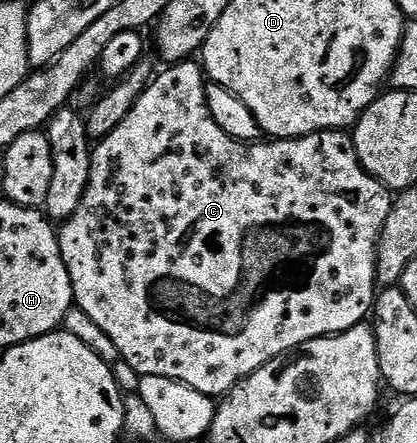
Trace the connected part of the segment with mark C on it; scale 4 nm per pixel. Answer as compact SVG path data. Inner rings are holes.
M182 61L166 66L165 72L161 76L150 82L149 86L135 101L131 113L119 121L119 125L106 139L100 140L92 148L93 160L91 161L91 177L87 181L87 189L83 193L83 201L79 201L79 209L71 218L64 220L60 224L57 240L59 249L63 257L63 265L67 265L67 273L71 277L71 289L73 290L73 302L83 313L87 313L91 321L95 323L115 343L115 348L120 355L120 362L126 363L131 370L137 371L138 376L154 375L155 377L167 377L179 381L183 385L191 385L191 389L199 389L199 393L211 395L214 397L224 397L229 394L229 390L237 384L240 379L247 378L255 369L267 365L267 361L278 357L288 356L290 353L302 347L307 341L312 339L321 339L325 335L338 335L355 325L366 322L367 316L373 310L373 300L375 292L378 290L377 285L377 242L381 236L383 225L393 208L394 196L389 188L383 186L374 175L368 175L363 169L363 165L357 156L357 150L353 144L352 134L340 131L316 131L310 135L304 135L302 139L273 139L272 141L241 142L228 136L215 123L214 117L208 108L205 89L207 86L207 76L200 62Z

